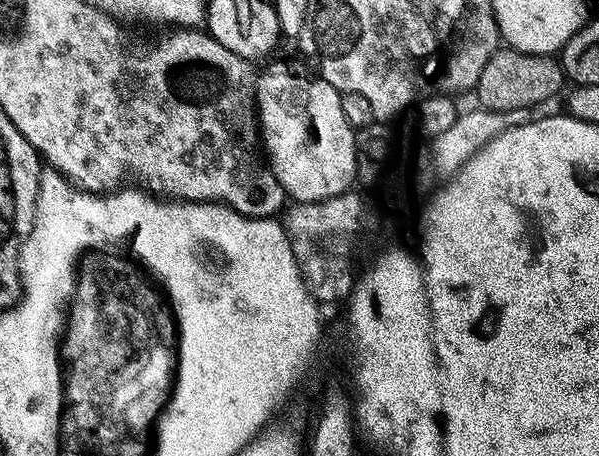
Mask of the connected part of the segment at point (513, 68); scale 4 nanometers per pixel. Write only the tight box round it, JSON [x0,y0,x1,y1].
[475,46,566,111]

